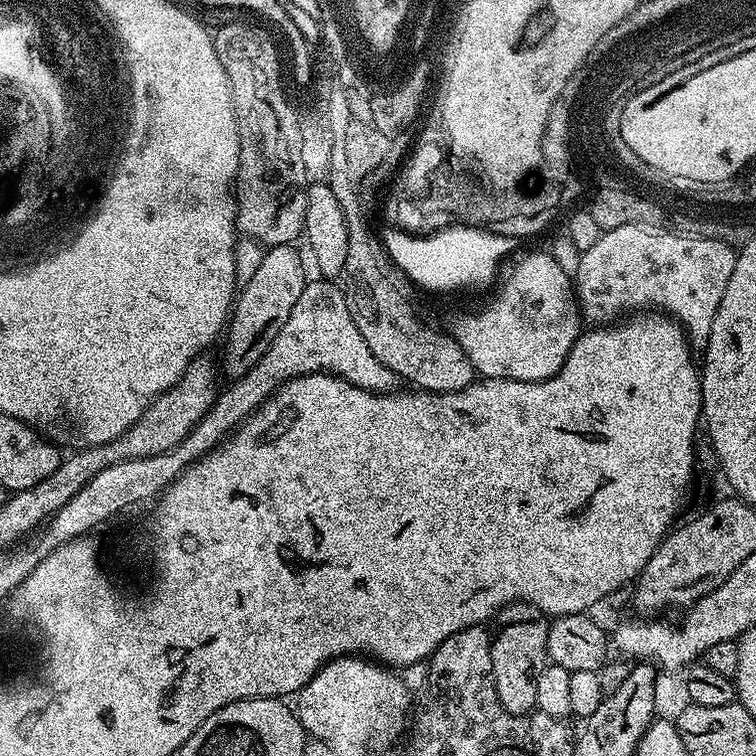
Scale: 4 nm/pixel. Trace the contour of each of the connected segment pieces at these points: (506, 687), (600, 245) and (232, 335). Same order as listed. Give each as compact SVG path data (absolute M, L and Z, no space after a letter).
M509 604L498 613L499 619L508 620L492 636L492 677L504 709L515 716L527 716L536 708L538 674L548 667L549 617L533 604Z
M627 224L622 226L622 232L624 234L601 231L598 242L594 242L590 250L580 253L574 287L581 317L589 325L607 326L633 310L644 310L651 306L675 319L684 329L693 349L703 349L714 326L714 314L718 314L718 302L722 302L722 294L726 294L726 282L730 282L730 274L734 274L737 249L714 238L684 236L643 224Z
M292 244L269 247L251 280L241 287L226 330L224 370L236 379L250 370L273 344L308 281L302 260Z

